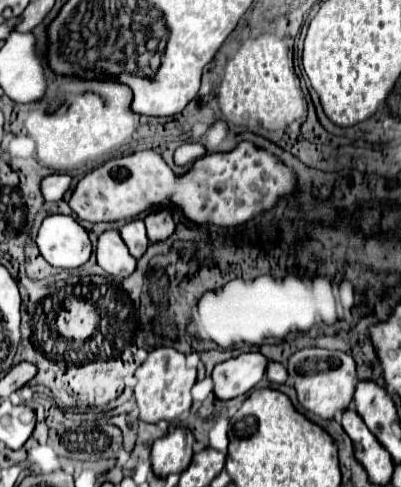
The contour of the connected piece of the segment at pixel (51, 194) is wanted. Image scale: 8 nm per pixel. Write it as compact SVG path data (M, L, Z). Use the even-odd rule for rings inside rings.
M53 173L53 175L47 175L43 181L41 181L41 195L45 201L53 203L53 201L59 201L63 197L63 193L69 189L71 185L71 177L65 175L65 173Z

